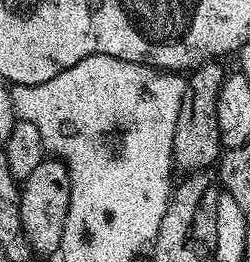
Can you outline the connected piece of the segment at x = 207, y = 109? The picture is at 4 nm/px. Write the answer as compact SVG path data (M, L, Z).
M220 61L205 62L188 75L183 100L179 104L179 120L175 120L175 140L173 141L173 164L182 175L196 174L210 169L209 161L220 159L223 153L221 137L219 136L219 116L217 115L217 100L219 88L223 88L226 67L221 67Z

